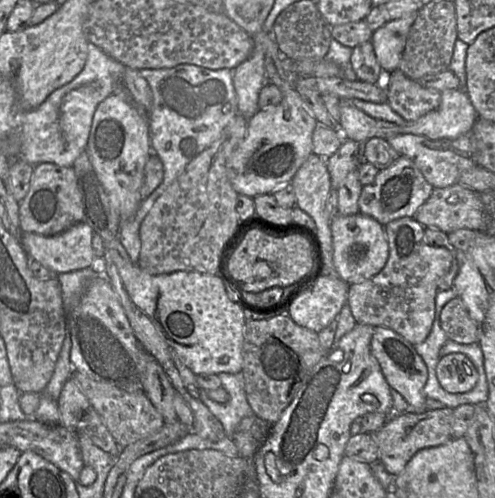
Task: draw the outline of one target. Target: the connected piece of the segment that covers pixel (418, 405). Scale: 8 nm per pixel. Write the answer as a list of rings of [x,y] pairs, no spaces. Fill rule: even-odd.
[[[378,326],[374,328],[370,348],[389,386],[406,400],[409,404],[410,412],[422,413],[426,411],[427,397],[423,389],[427,382],[428,370],[425,362],[416,352],[415,347],[392,329]]]

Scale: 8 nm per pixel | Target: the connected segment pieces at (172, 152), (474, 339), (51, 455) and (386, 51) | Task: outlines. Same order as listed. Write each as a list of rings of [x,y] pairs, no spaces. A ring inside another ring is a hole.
[[[194,64],[171,68],[137,70],[149,84],[153,100],[149,110],[152,153],[163,163],[162,183],[144,199],[136,214],[119,225],[119,241],[134,263],[138,263],[141,240],[140,225],[155,200],[180,176],[188,163],[216,141],[231,119],[239,113],[238,100],[229,69],[212,70]]]
[[[460,297],[447,302],[440,318],[441,328],[448,339],[459,344],[478,343],[477,326]]]
[[[60,424],[45,425],[45,435],[25,437],[16,435],[9,439],[9,445],[21,453],[32,451],[66,472],[78,482],[84,467],[76,431]]]
[[[413,11],[401,18],[388,21],[372,34],[372,45],[383,71],[392,73],[398,69],[408,32],[417,17]]]

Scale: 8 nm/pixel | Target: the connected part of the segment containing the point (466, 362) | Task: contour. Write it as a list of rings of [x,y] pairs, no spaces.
[[[450,353],[441,357],[436,373],[441,387],[453,394],[471,391],[479,377],[473,363],[461,353]]]

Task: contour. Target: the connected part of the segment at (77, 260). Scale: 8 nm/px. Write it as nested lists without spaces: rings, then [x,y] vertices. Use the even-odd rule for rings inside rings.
[[[85,221],[79,222],[62,233],[45,236],[31,232],[19,235],[19,241],[29,258],[35,259],[56,274],[81,270],[98,262],[92,248],[94,231]]]

